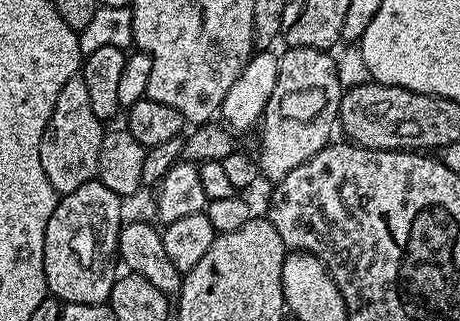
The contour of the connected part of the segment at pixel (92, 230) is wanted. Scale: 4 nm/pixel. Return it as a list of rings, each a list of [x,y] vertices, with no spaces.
[[[96,179],[75,187],[58,200],[43,239],[45,288],[65,305],[104,305],[119,276],[117,236],[121,233],[122,198]]]

